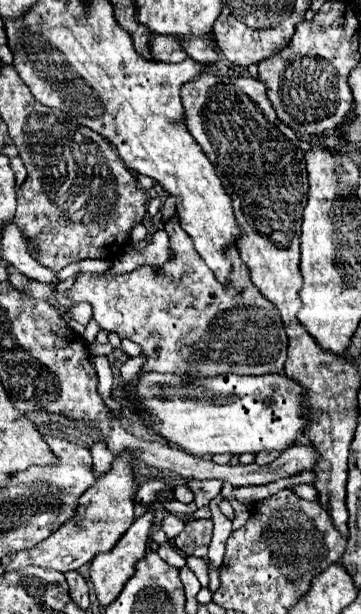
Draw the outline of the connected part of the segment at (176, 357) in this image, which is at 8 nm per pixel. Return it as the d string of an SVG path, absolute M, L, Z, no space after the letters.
M172 216L164 230L170 236L170 250L172 256L166 260L164 266L140 266L128 274L112 276L104 274L86 274L80 272L74 288L70 290L70 298L78 302L90 302L94 308L94 320L100 328L108 332L116 332L120 338L128 338L142 348L142 356L146 358L138 378L148 372L160 374L188 374L188 376L220 376L220 374L268 374L268 372L282 372L286 362L286 344L288 336L284 330L284 322L280 318L278 308L268 302L260 290L252 284L248 276L248 266L240 260L240 252L234 246L224 248L226 260L232 262L232 272L228 278L228 286L220 284L214 272L200 260L198 252L192 248L192 238L182 230L178 216Z

